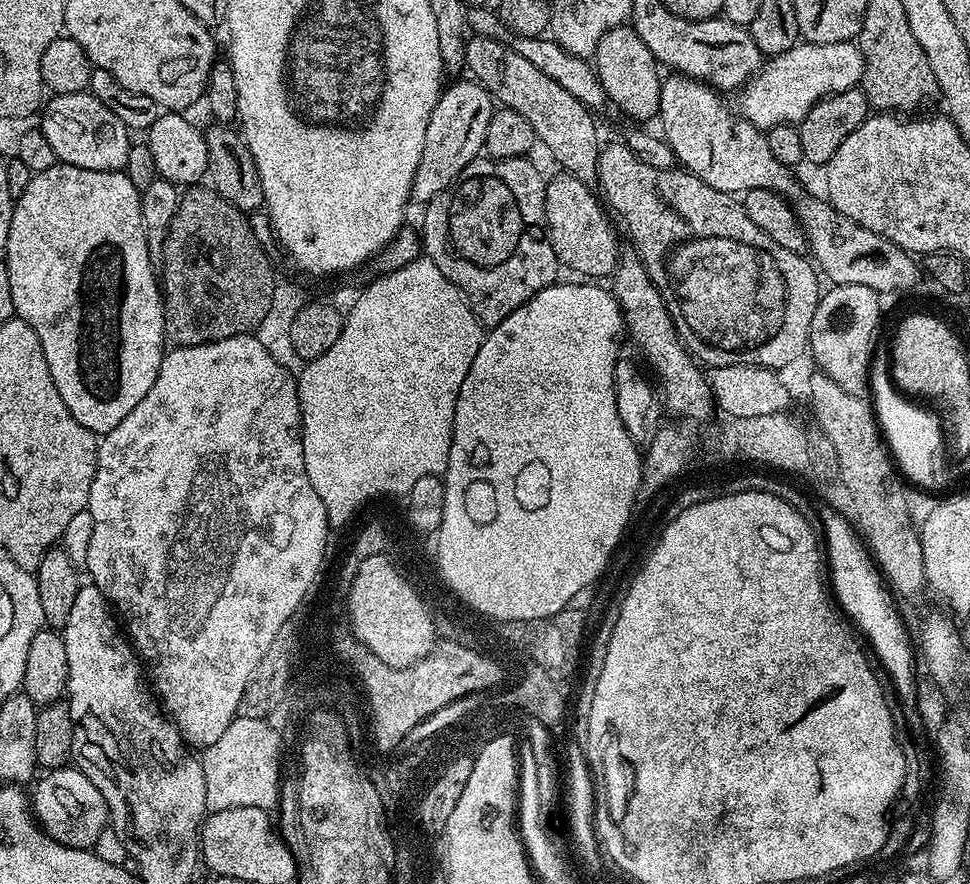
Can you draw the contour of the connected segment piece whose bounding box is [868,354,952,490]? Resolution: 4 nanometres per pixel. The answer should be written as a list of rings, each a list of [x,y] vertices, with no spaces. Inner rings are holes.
[[[873,355],[868,370],[868,388],[872,392],[870,403],[876,413],[876,422],[880,425],[884,443],[903,479],[921,490],[946,487],[952,476],[948,473],[948,456],[944,453],[944,428],[939,418],[928,409],[931,407],[905,396],[896,387],[887,355]]]

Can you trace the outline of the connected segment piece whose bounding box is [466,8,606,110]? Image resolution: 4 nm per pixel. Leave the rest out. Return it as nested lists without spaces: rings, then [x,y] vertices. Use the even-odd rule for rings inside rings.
[[[491,8],[467,9],[466,24],[477,36],[494,38],[503,44],[511,44],[515,52],[522,54],[522,58],[526,58],[526,62],[531,62],[537,70],[542,70],[542,74],[554,78],[554,82],[558,82],[558,86],[562,86],[567,92],[574,94],[574,98],[578,98],[578,102],[582,102],[588,108],[599,110],[603,104],[606,104],[604,88],[601,86],[599,78],[596,77],[595,67],[585,57],[570,54],[557,40],[544,36],[514,35],[506,26],[506,22],[502,22],[499,11]]]

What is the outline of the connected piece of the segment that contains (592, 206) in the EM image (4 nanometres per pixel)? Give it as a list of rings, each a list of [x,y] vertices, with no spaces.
[[[567,174],[559,175],[545,183],[544,209],[550,246],[554,246],[554,254],[561,269],[568,271],[569,268],[570,271],[577,272],[580,275],[577,277],[580,278],[611,277],[622,259],[622,247],[616,241],[616,232],[608,221],[609,213],[605,205],[598,199],[595,191],[592,193],[588,189],[591,187],[585,181]]]

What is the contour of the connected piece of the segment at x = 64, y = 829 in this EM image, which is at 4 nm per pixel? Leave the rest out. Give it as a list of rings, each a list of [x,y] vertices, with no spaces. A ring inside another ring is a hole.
[[[74,766],[51,769],[30,794],[30,808],[37,824],[52,840],[72,849],[95,847],[98,834],[107,829],[110,813],[101,791]]]

